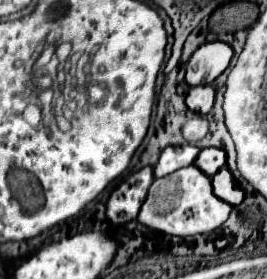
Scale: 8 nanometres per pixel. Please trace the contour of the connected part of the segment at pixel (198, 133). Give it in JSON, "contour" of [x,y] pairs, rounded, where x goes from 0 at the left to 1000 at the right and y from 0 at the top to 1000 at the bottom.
{"contour":[[[723,412],[693,448],[685,448],[685,491],[700,498],[700,513],[738,513],[753,505],[783,470],[783,441],[768,419],[753,412]]]}

